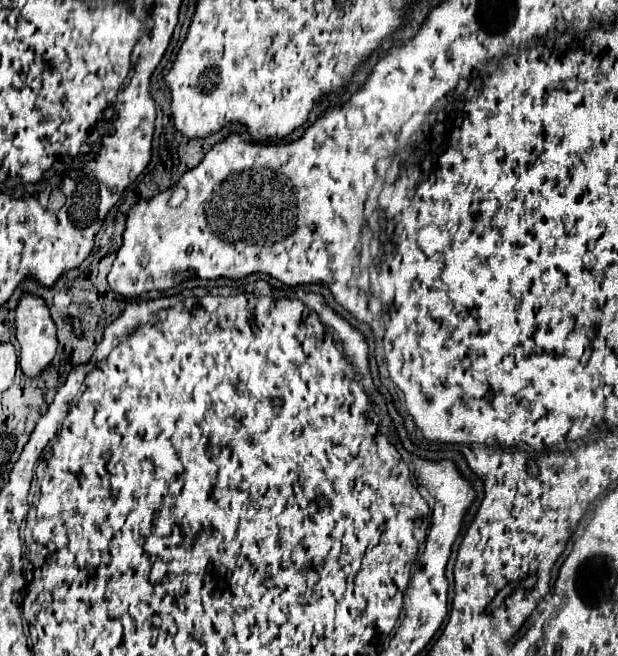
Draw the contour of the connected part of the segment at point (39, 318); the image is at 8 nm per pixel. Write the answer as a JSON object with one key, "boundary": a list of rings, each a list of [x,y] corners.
{"boundary":[[[23,294],[15,310],[17,342],[21,346],[21,370],[25,376],[39,376],[55,358],[57,336],[45,302],[33,294]]]}

